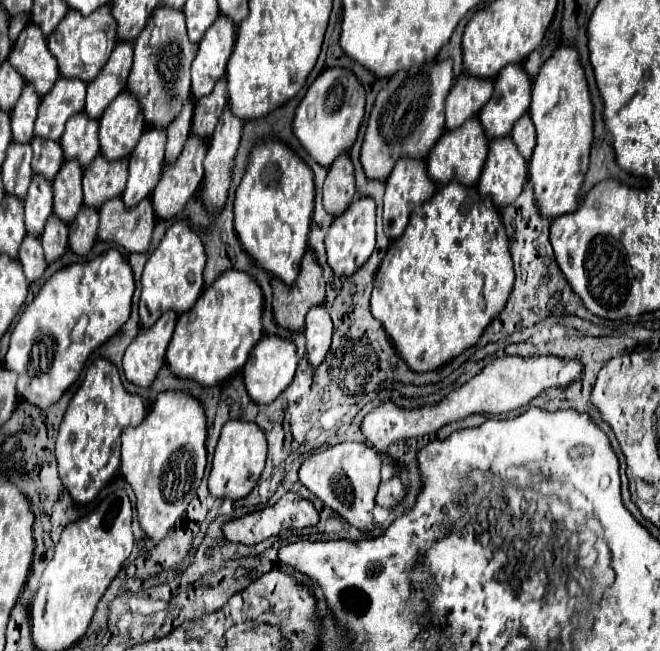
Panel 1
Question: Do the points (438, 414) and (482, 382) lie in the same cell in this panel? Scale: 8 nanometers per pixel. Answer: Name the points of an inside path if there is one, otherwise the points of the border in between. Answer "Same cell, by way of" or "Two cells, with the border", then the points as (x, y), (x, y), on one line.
Same cell, by way of (465, 408)

